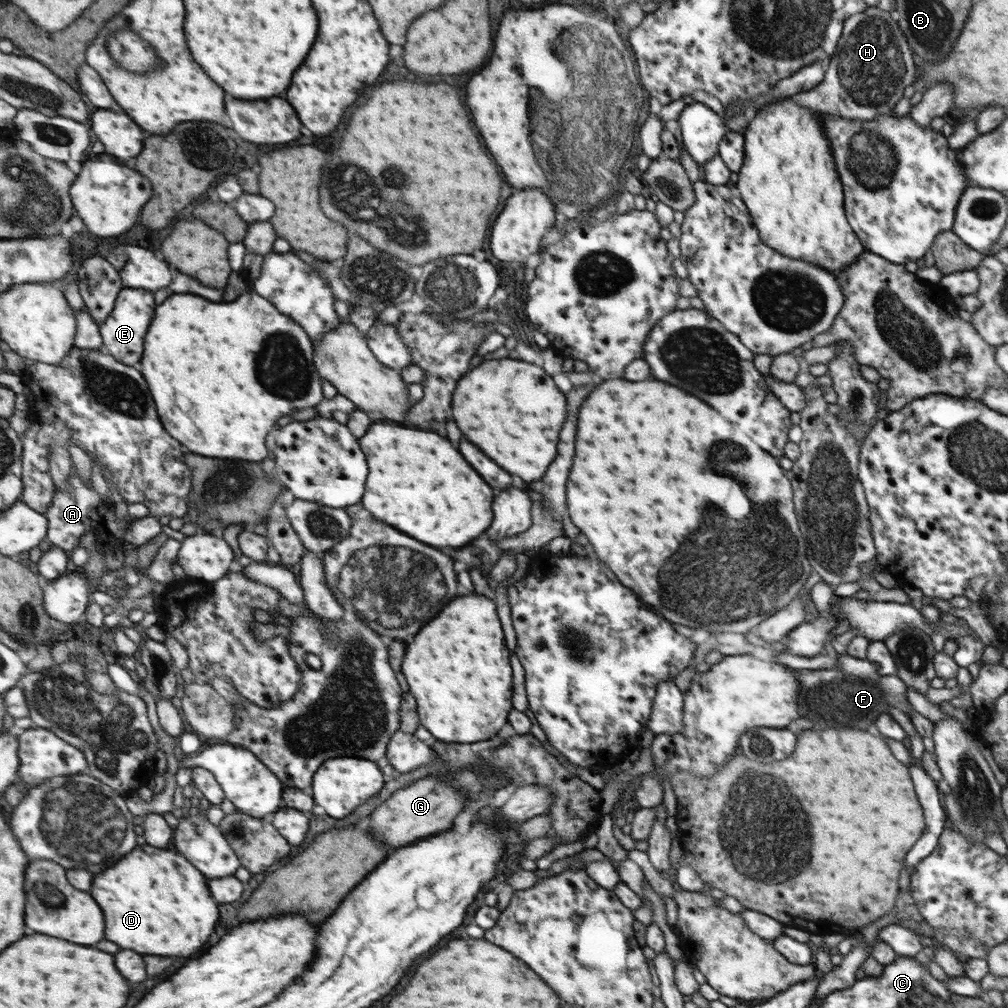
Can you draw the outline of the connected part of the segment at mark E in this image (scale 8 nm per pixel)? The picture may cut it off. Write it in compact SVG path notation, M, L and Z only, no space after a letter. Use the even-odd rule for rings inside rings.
M124 288L117 298L117 306L113 314L107 318L105 324L100 325L100 331L104 338L102 351L111 356L117 356L117 360L123 364L137 364L143 358L143 346L145 346L145 336L149 330L149 324L155 316L155 294L147 290L137 290L137 288Z

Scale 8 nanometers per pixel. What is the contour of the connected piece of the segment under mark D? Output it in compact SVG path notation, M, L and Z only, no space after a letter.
M147 842L129 852L129 856L123 856L113 868L99 874L91 892L97 896L101 908L105 908L105 918L109 924L107 940L141 954L193 956L209 942L219 922L219 906L207 888L205 876L185 856L151 846Z

